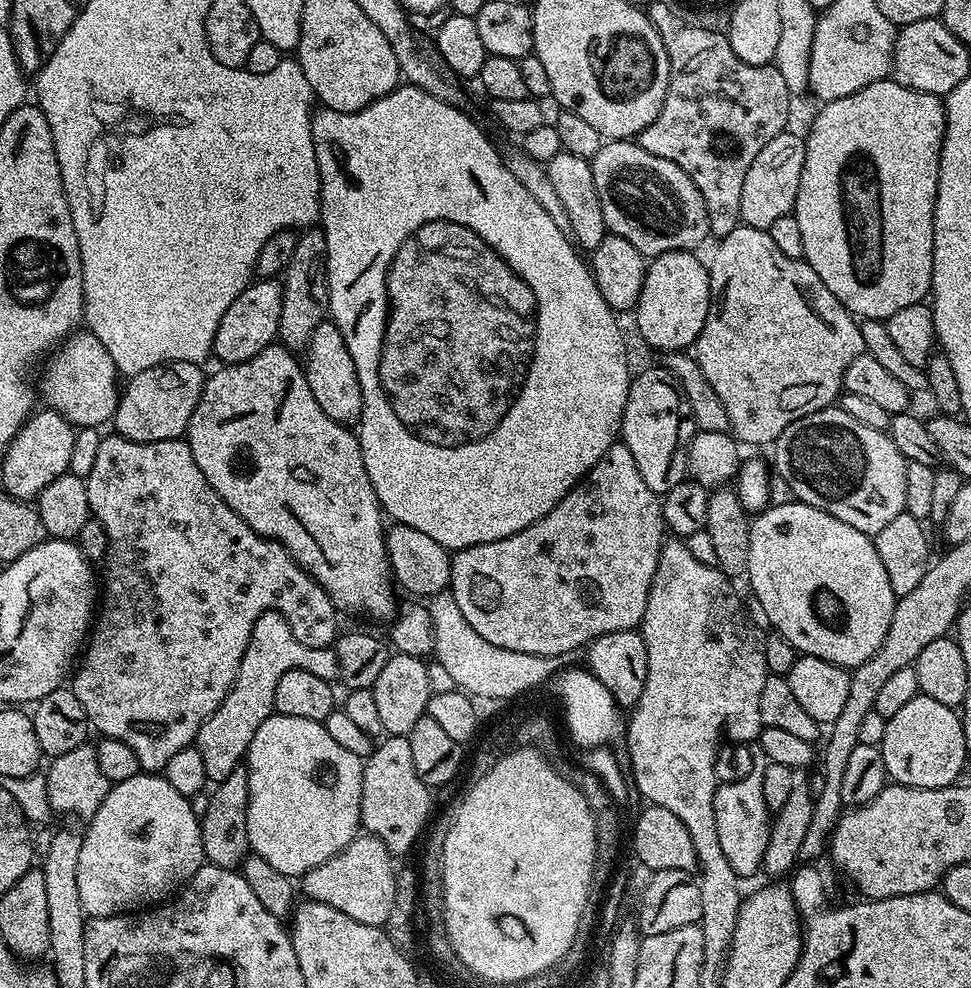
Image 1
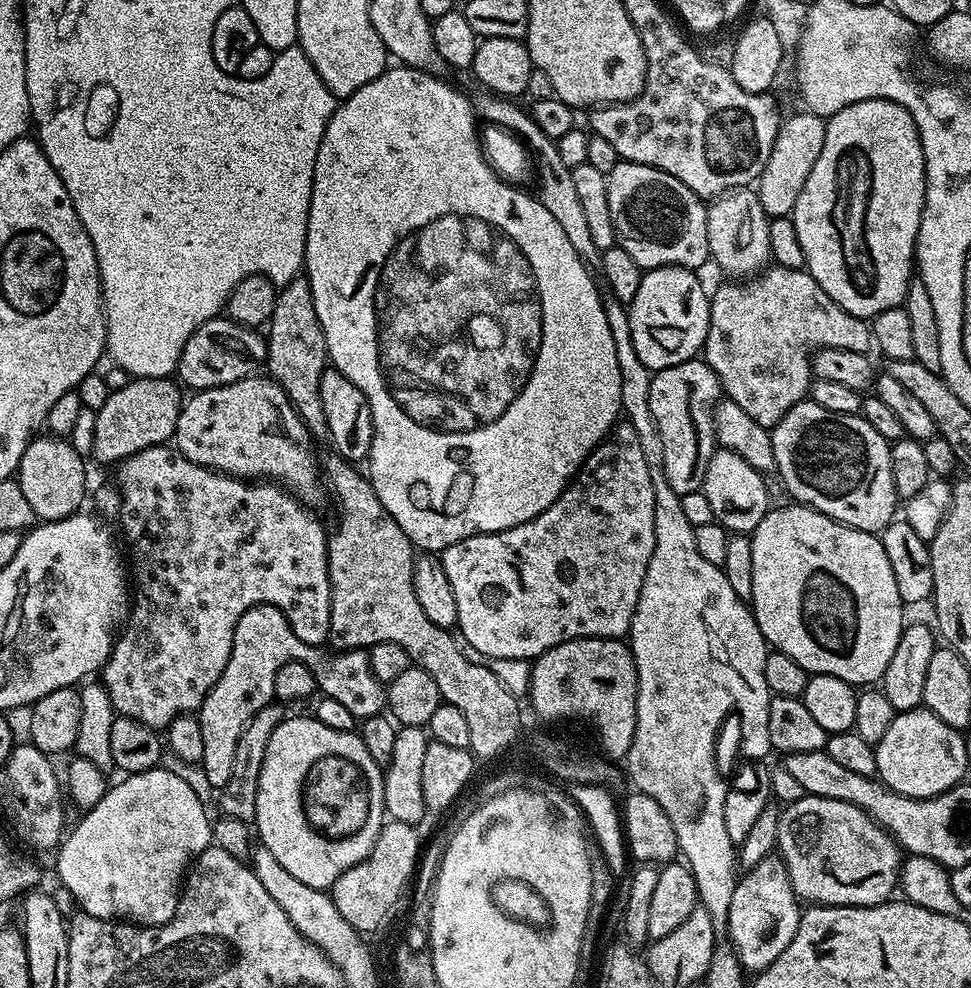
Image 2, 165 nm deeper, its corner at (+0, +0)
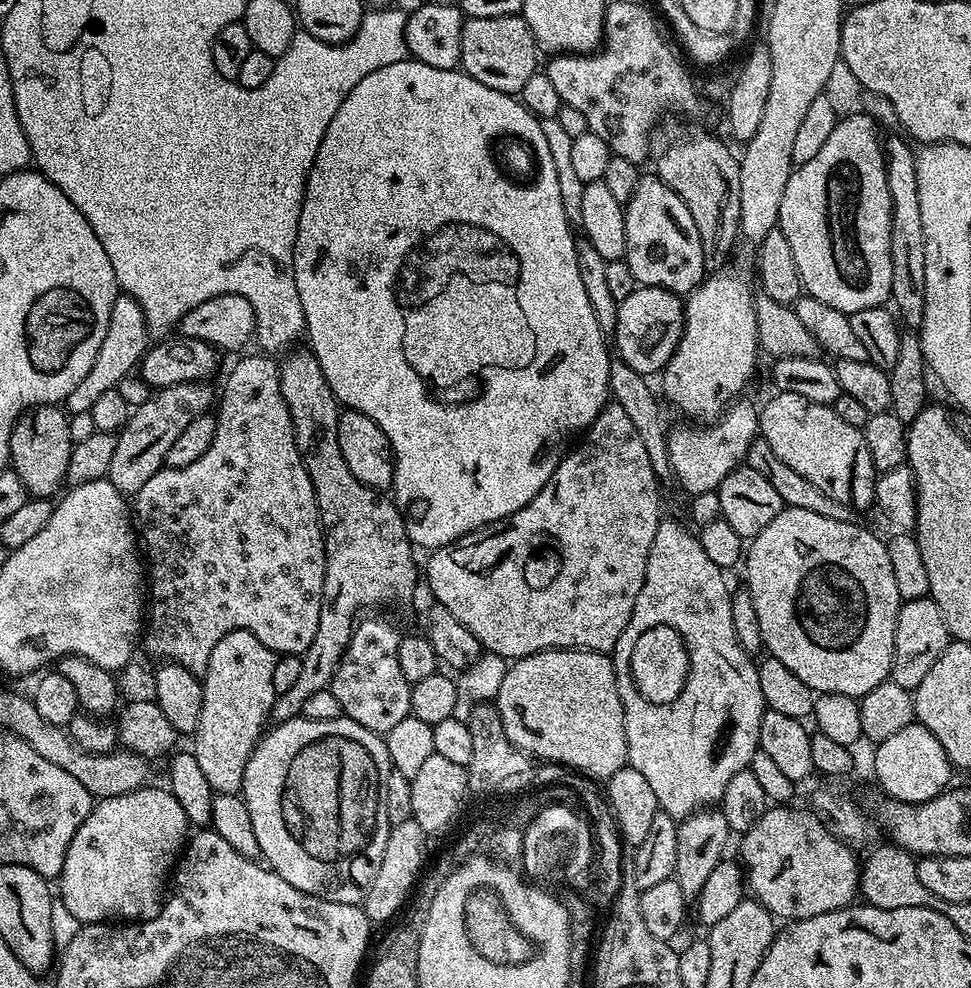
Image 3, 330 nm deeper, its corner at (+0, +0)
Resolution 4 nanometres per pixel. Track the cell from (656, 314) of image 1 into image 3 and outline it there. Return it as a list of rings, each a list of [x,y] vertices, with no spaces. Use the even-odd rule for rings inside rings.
[[[643,286],[636,287],[625,300],[619,301],[614,342],[615,351],[626,366],[647,378],[652,376],[651,372],[663,373],[684,333],[684,306],[685,301],[675,292]]]

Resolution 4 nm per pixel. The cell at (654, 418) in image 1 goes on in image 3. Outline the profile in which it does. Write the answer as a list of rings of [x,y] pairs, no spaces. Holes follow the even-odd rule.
[[[740,398],[729,404],[724,409],[724,415],[707,426],[673,427],[667,433],[672,475],[675,483],[680,483],[688,491],[689,497],[715,492],[726,474],[745,463],[750,446],[758,438],[760,418],[757,405],[744,399]]]

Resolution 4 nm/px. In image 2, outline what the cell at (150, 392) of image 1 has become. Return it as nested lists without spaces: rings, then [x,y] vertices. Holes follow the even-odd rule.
[[[132,378],[127,382],[129,384],[121,388],[113,387],[106,402],[96,409],[91,459],[100,464],[119,465],[127,456],[167,445],[176,434],[182,407],[177,381],[172,378]]]

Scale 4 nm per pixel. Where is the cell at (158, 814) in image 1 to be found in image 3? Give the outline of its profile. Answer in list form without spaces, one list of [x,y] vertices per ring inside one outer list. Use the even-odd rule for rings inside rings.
[[[145,786],[126,794],[103,797],[93,807],[86,822],[78,826],[66,850],[66,862],[58,877],[58,896],[63,900],[66,910],[70,910],[70,914],[74,914],[81,924],[143,922],[154,919],[160,913],[166,899],[170,873],[189,839],[190,825],[186,810],[182,810],[178,798],[174,798],[167,787],[152,787]]]

